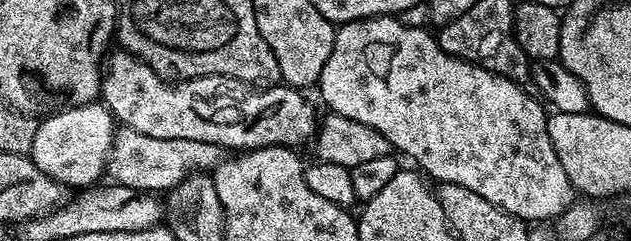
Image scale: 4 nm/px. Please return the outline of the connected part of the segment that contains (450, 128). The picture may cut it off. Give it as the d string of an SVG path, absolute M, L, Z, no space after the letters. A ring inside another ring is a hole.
M397 16L360 18L357 22L338 25L331 56L327 56L321 73L322 100L332 113L375 128L398 155L406 154L411 161L418 162L413 164L430 179L468 188L483 196L483 200L491 200L495 208L503 208L503 212L529 224L545 222L548 218L555 220L573 205L575 191L571 180L567 180L567 172L563 172L563 164L559 164L559 156L555 156L546 107L517 83L443 52L436 37L429 32L403 24Z

